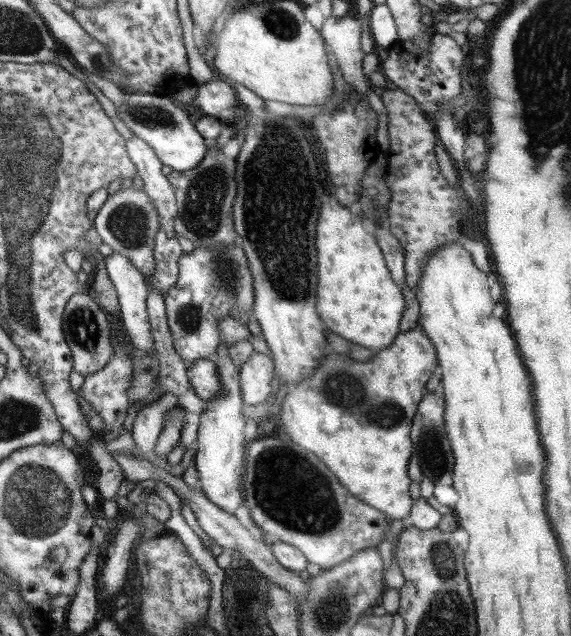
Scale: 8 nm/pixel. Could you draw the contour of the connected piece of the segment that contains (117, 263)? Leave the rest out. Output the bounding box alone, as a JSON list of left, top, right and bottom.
[105,252,155,358]

